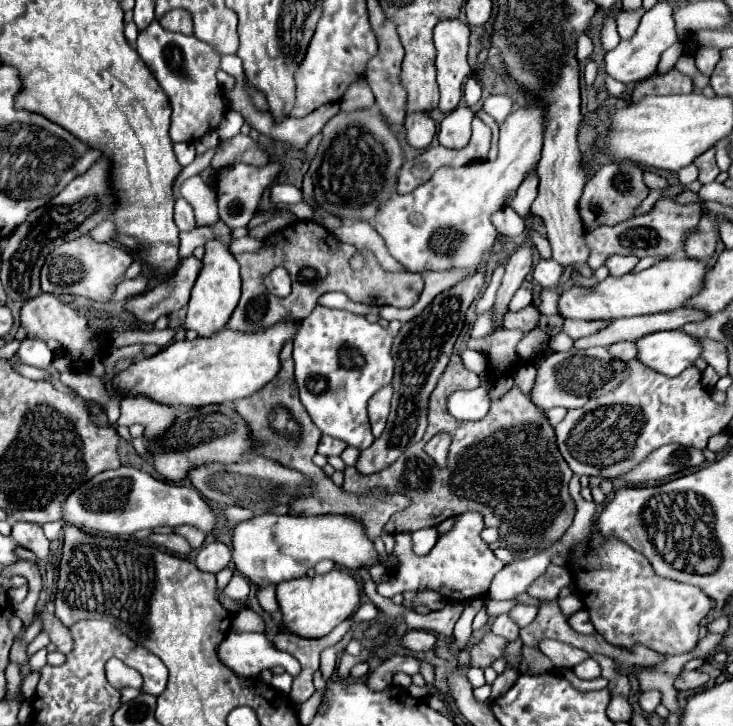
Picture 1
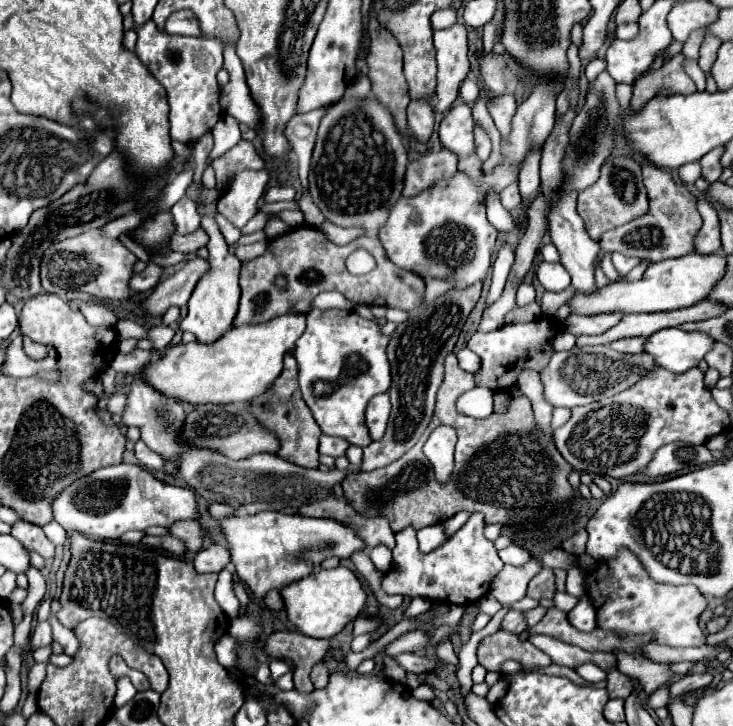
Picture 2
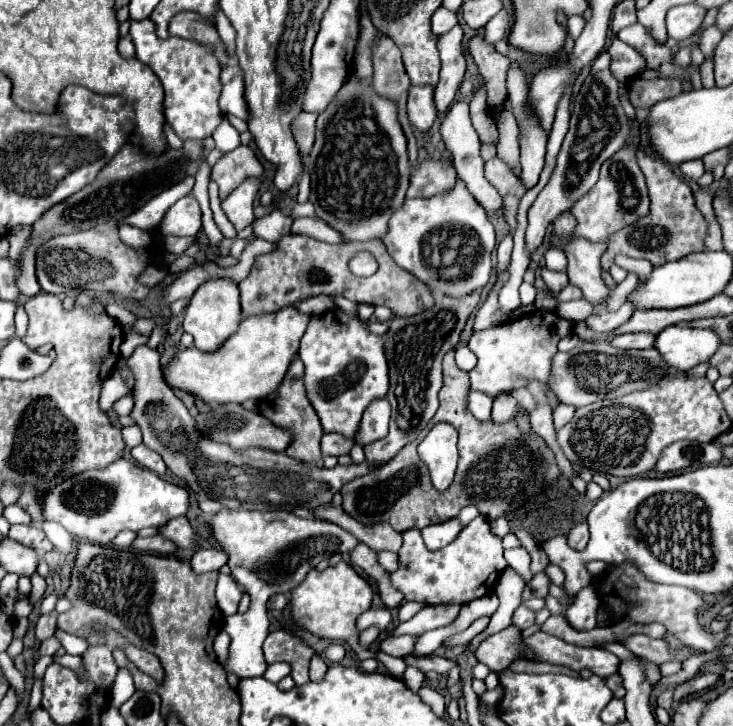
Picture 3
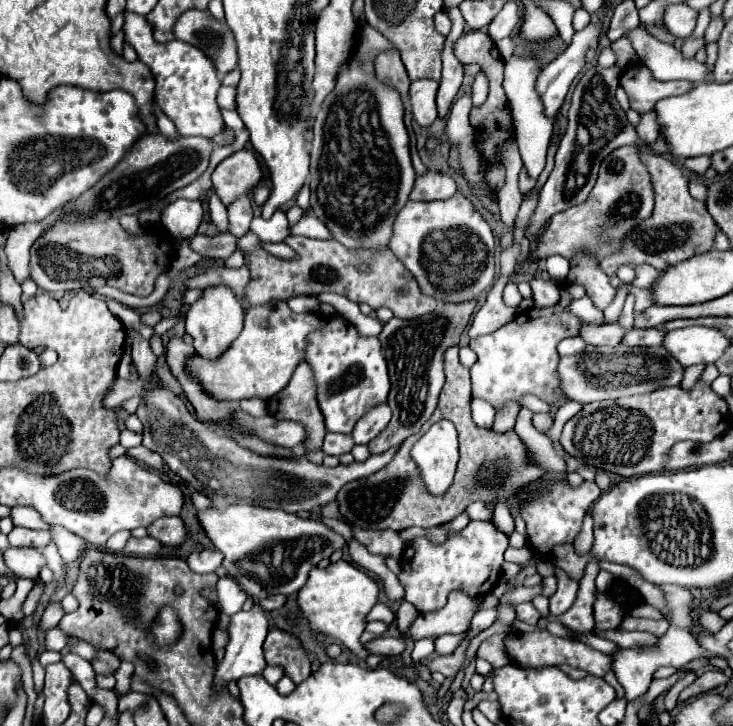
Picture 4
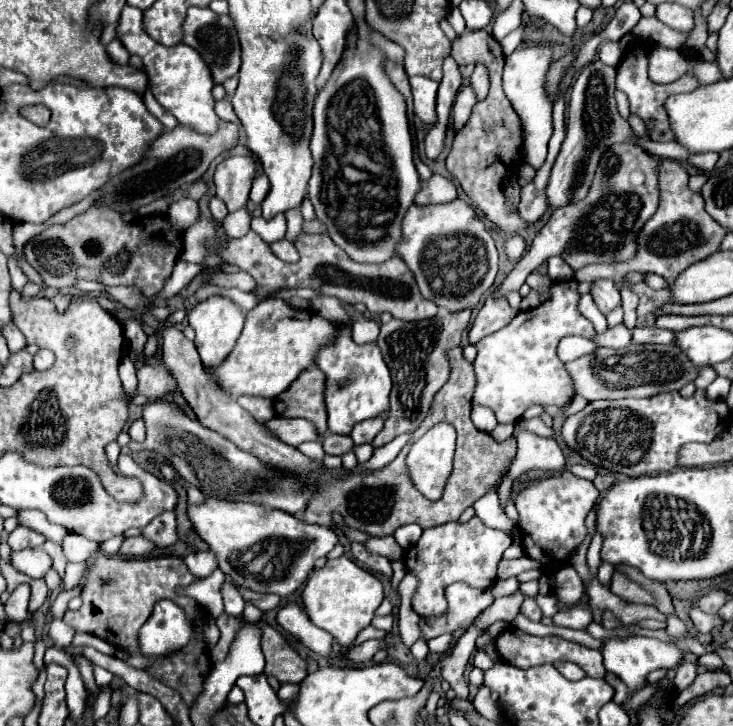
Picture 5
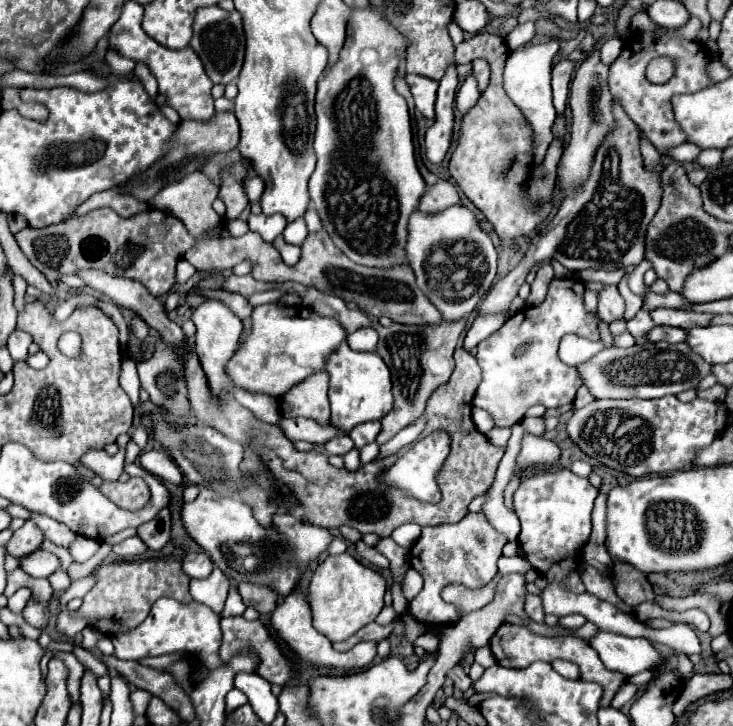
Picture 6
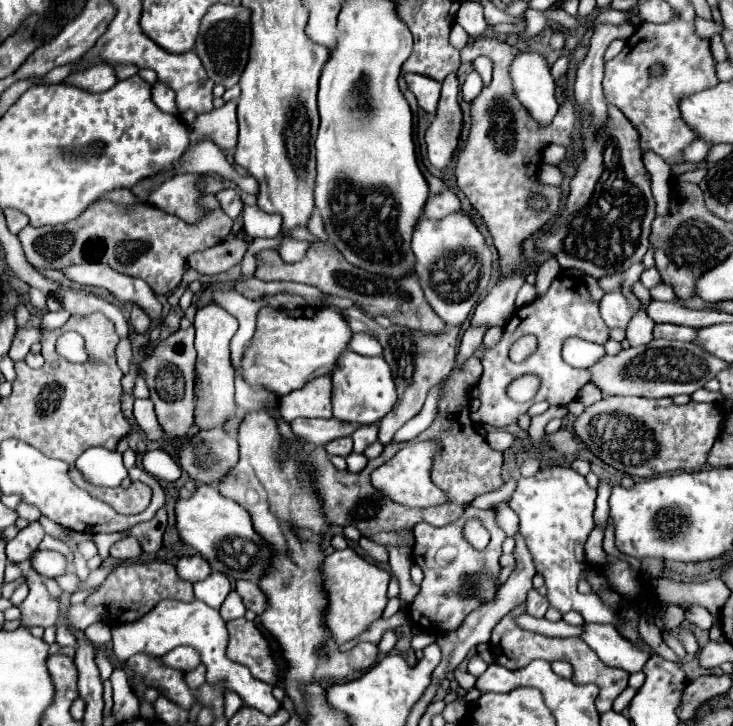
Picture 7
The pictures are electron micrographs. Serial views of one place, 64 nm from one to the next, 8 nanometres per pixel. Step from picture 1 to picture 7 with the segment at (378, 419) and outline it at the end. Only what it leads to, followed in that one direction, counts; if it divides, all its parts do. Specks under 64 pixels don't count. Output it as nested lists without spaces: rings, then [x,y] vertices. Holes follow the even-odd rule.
[[[370,424],[370,426],[360,426],[354,434],[354,452],[364,452],[364,448],[368,448],[370,444],[374,444],[378,440],[378,426]]]

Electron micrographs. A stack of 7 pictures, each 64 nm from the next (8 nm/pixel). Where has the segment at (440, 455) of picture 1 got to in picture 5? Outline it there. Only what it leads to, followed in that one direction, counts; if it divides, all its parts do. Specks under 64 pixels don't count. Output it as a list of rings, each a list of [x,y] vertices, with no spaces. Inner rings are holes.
[[[436,424],[418,442],[412,444],[406,456],[406,470],[414,488],[422,492],[422,496],[427,499],[435,501],[442,497],[444,486],[453,468],[454,448],[456,448],[456,432],[450,424]]]

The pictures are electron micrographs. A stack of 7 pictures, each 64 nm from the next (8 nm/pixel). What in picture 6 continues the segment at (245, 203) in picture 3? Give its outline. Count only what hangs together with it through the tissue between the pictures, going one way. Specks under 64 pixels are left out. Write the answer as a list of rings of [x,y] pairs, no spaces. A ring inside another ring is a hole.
[[[236,218],[236,220],[226,220],[226,228],[228,228],[228,232],[230,232],[232,236],[244,236],[244,234],[248,232],[248,224],[246,224],[244,220],[240,220],[240,218]]]

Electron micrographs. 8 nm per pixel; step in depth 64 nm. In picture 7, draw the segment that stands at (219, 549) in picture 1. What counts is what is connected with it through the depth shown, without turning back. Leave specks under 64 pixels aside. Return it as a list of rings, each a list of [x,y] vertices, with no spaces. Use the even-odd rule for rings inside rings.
[[[194,554],[194,556],[182,556],[176,564],[176,570],[178,570],[178,576],[182,580],[188,580],[188,582],[198,582],[198,580],[204,580],[210,576],[212,568],[210,564],[200,556],[200,554]]]

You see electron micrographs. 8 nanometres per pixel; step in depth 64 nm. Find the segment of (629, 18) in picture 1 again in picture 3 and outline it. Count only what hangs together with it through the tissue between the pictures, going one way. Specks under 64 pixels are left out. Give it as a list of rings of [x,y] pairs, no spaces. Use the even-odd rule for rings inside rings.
[[[634,24],[634,26],[620,30],[618,38],[628,42],[634,48],[646,48],[646,28],[642,24]]]

